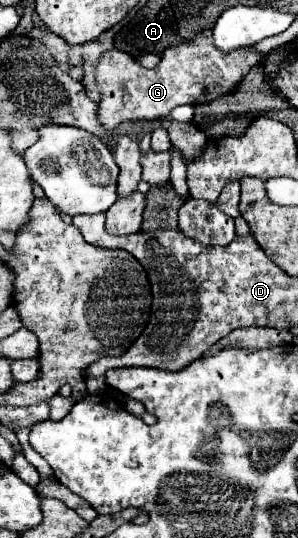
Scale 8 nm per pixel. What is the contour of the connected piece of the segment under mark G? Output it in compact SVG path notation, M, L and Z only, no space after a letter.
M211 32L203 36L167 48L157 68L147 70L137 60L121 50L109 50L93 64L95 82L99 86L101 100L97 104L97 118L105 130L115 130L125 120L153 120L169 116L179 104L203 104L231 92L237 82L259 62L259 54L251 48L239 48L237 52L221 52L213 48Z

